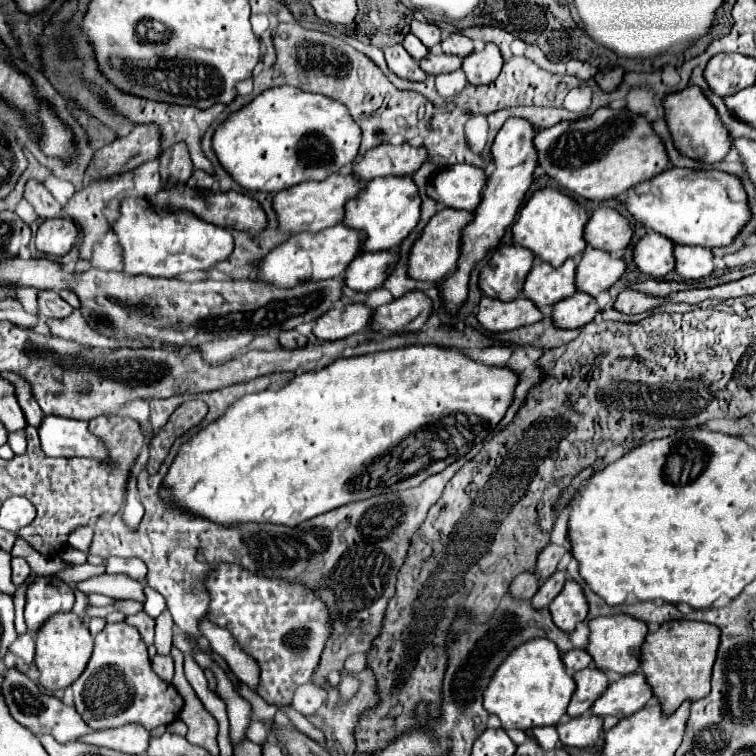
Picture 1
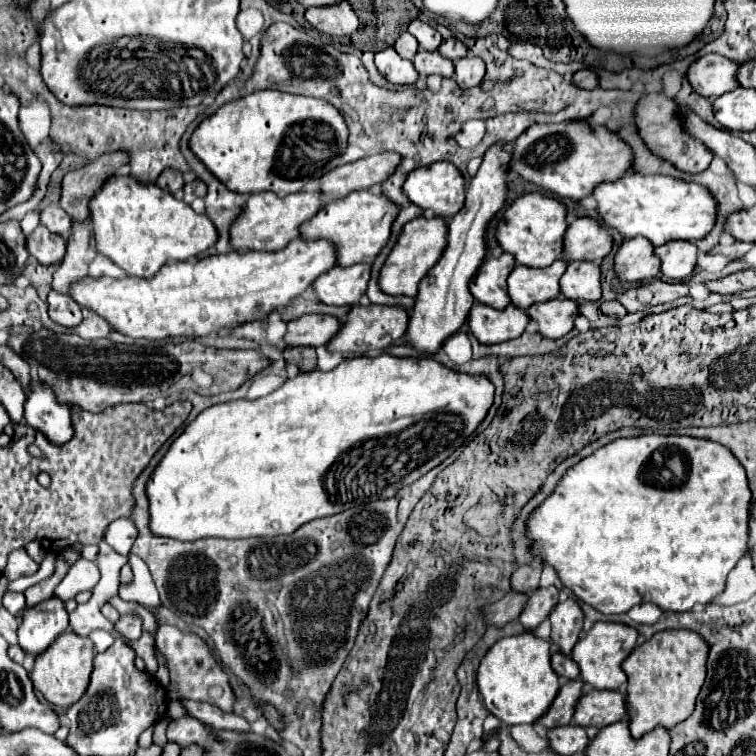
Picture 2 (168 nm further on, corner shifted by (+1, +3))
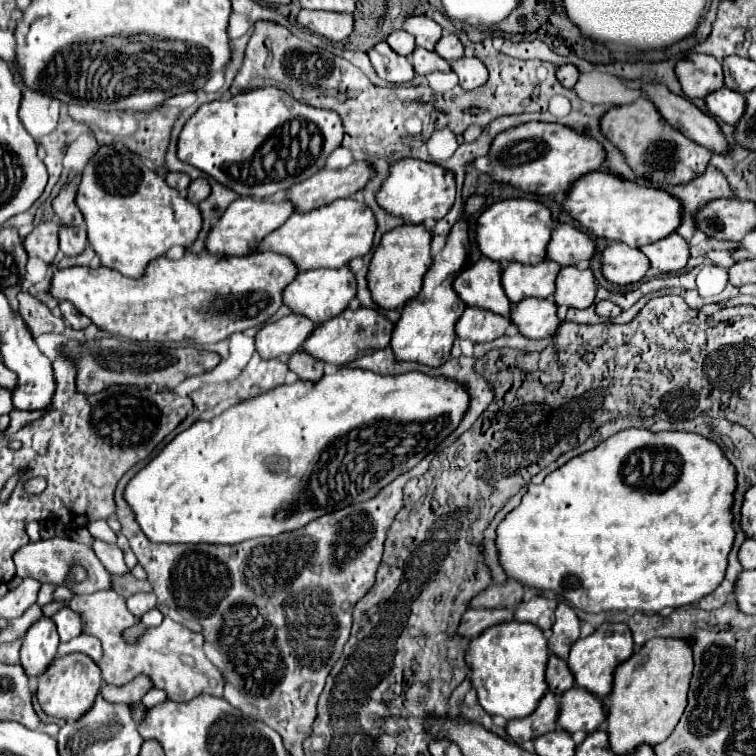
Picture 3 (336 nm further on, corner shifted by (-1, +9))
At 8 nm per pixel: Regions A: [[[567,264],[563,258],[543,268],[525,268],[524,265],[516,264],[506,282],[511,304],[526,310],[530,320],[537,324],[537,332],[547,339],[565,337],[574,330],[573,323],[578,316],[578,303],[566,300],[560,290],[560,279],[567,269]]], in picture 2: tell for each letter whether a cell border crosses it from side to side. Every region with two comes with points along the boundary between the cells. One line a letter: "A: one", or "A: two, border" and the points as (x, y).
A: two, border (561, 296), (534, 302), (526, 310)

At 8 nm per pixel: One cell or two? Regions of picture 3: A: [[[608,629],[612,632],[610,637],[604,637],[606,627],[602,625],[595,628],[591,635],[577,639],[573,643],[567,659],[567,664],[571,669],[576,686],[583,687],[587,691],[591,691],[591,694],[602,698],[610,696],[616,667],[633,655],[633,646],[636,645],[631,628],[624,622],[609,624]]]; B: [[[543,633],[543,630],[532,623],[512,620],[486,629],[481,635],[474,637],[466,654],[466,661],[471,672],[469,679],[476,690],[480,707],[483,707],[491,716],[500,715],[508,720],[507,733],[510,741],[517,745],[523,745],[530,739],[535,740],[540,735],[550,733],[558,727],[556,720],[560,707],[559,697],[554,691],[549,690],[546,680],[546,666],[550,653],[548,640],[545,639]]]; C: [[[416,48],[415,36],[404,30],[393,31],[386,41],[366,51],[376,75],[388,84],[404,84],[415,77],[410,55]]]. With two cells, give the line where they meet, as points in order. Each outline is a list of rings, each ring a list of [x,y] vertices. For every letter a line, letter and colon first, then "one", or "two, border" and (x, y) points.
A: one
B: two, border (548, 690), (542, 695), (535, 708), (529, 714), (508, 720)
C: two, border (385, 42), (396, 52), (409, 58)

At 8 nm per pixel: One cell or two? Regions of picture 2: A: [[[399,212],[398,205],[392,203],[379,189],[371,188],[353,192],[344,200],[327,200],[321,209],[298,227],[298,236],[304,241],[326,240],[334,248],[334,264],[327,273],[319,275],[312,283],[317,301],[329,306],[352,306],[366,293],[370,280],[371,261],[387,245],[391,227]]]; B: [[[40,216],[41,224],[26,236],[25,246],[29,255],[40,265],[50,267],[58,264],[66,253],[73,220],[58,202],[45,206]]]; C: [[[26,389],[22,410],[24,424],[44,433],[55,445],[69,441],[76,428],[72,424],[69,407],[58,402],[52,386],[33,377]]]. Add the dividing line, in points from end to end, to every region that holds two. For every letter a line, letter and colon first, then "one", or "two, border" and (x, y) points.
A: two, border (369, 263), (363, 261), (347, 267), (335, 265)
B: two, border (41, 224), (54, 232), (66, 240)
C: one

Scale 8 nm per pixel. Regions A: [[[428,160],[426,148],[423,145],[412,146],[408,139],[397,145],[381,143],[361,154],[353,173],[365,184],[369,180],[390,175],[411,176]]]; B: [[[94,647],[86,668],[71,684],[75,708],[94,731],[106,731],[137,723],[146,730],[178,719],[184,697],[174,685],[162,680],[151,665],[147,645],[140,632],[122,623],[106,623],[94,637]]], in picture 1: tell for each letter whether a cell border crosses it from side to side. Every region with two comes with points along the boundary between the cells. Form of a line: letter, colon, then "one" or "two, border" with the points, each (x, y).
A: one
B: one

